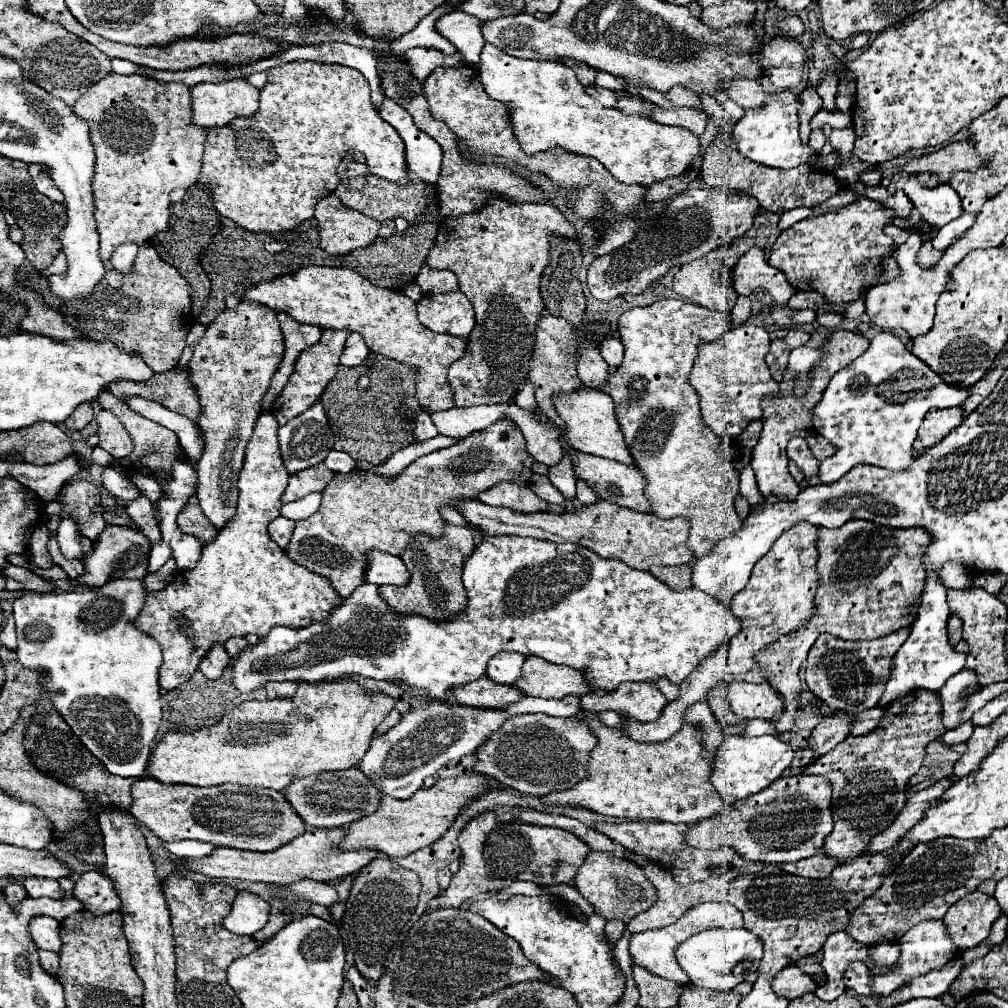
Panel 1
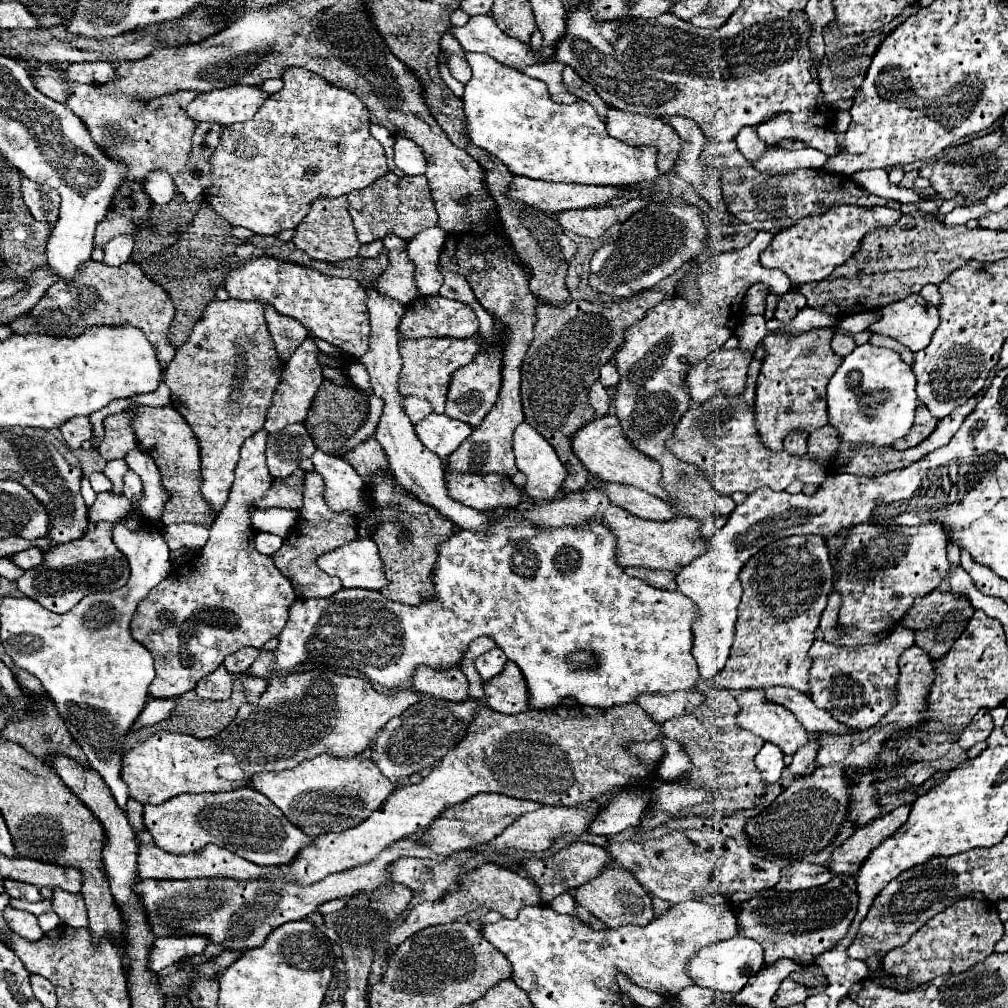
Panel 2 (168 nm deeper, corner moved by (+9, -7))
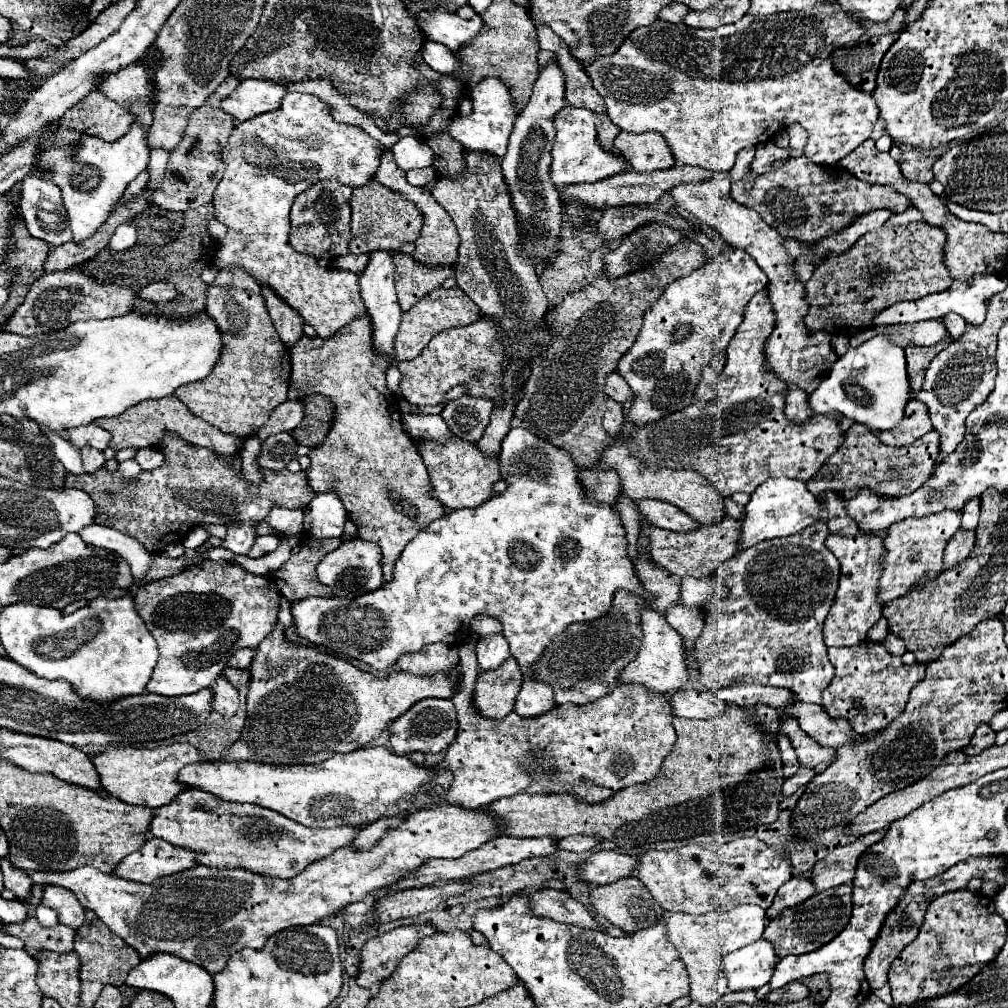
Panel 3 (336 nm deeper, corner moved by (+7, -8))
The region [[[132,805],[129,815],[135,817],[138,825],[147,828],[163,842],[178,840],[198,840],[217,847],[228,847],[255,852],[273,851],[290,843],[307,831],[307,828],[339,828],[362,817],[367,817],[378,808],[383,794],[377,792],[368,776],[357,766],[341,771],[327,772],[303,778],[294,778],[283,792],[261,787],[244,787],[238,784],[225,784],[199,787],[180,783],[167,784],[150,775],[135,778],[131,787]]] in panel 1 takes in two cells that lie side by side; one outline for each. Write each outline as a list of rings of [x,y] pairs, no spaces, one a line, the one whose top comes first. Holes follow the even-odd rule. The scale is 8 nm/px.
[[[357,766],[341,771],[327,772],[303,778],[294,778],[283,791],[307,828],[339,828],[362,817],[367,817],[378,808],[383,794],[377,792],[368,776]]]
[[[150,775],[135,778],[129,815],[163,842],[198,840],[217,847],[255,852],[273,851],[307,831],[304,820],[283,792],[261,787],[225,784],[199,787],[167,784]]]

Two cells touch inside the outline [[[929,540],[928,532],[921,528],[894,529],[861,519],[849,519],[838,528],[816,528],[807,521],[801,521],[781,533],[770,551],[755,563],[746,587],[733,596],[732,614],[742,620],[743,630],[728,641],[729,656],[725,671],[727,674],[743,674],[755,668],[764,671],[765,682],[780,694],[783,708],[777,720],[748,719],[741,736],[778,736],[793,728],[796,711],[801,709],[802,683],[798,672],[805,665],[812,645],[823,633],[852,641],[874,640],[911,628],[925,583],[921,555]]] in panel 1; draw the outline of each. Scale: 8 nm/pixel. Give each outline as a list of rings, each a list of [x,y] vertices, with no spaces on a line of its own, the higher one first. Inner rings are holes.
[[[849,519],[838,528],[817,527],[817,588],[812,617],[803,625],[798,626],[798,630],[793,631],[792,634],[783,635],[774,643],[768,644],[754,657],[757,668],[766,673],[764,679],[767,685],[780,694],[783,700],[781,714],[777,716],[777,720],[760,717],[748,719],[741,736],[749,738],[763,735],[778,736],[793,728],[796,711],[801,709],[802,683],[800,683],[798,672],[800,667],[805,665],[812,645],[823,633],[852,641],[874,640],[885,637],[889,633],[895,633],[895,631],[911,628],[925,583],[925,569],[921,566],[921,555],[924,553],[924,548],[929,545],[929,540],[928,532],[921,528],[894,529],[861,519]]]
[[[807,521],[797,522],[797,525],[788,528],[776,539],[770,551],[755,563],[749,577],[748,584],[739,593],[733,596],[731,610],[735,617],[743,623],[743,630],[736,638],[729,640],[729,656],[725,671],[727,674],[743,674],[757,668],[754,657],[768,644],[774,643],[783,635],[792,634],[798,626],[809,621],[814,609],[814,597],[817,588],[816,572],[816,540],[817,528]]]

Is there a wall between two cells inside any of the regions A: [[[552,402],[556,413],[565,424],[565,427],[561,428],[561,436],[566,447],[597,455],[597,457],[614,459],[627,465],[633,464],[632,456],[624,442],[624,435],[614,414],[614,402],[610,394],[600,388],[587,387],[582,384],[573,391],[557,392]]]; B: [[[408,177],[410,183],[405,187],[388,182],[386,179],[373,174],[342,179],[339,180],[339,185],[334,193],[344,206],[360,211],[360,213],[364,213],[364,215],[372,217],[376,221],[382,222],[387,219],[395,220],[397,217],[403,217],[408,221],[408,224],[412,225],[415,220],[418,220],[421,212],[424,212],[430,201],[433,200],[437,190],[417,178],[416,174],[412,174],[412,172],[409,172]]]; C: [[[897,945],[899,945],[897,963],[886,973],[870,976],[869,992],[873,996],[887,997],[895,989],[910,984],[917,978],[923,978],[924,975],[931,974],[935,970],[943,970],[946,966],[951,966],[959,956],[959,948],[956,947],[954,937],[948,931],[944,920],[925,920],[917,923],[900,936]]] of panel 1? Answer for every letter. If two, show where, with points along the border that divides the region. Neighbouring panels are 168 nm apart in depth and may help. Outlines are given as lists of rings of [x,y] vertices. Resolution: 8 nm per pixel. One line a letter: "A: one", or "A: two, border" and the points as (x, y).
A: one
B: one
C: one

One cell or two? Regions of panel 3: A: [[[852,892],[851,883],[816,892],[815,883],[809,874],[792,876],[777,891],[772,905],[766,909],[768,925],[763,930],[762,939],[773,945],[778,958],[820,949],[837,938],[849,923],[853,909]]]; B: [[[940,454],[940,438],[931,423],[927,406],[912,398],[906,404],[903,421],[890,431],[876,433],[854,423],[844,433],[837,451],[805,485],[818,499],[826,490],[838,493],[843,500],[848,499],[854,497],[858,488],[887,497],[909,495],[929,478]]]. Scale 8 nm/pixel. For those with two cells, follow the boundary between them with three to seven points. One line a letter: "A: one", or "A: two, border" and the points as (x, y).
A: two, border (815, 892), (804, 901), (789, 906), (780, 914), (768, 920)
B: two, border (933, 430), (929, 430), (911, 444), (905, 446), (887, 445), (876, 436), (876, 433)

